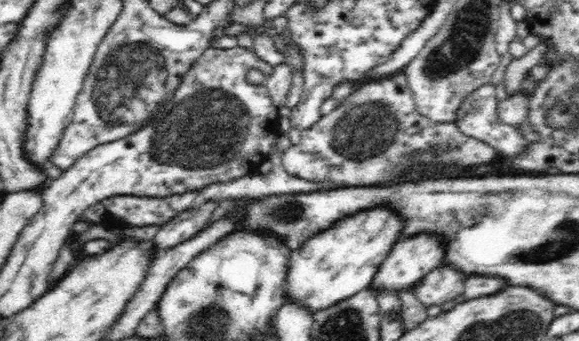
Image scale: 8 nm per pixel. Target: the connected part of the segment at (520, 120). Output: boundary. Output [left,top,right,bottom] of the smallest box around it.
[498,92,537,141]

